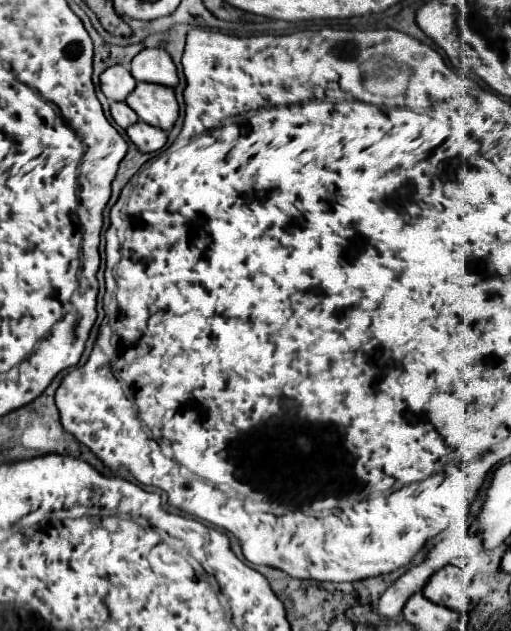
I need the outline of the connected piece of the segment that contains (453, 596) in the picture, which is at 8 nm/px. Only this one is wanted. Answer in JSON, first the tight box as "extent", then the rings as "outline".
{"extent":[423,565,469,611],"outline":[[[447,565],[439,569],[427,585],[423,587],[423,595],[431,603],[441,603],[443,607],[463,611],[469,607],[469,597],[465,593],[465,583],[463,583],[463,571],[455,565]]]}

